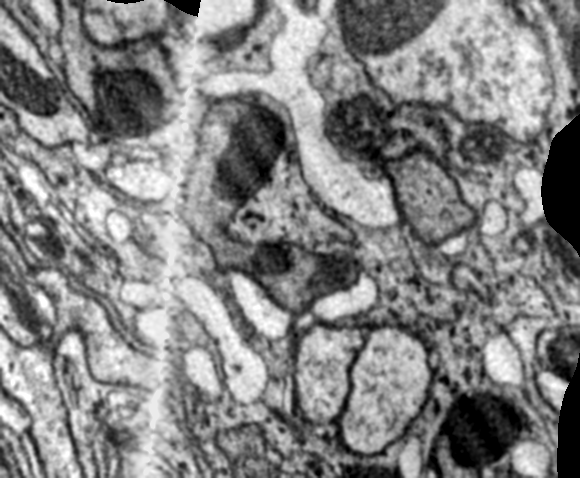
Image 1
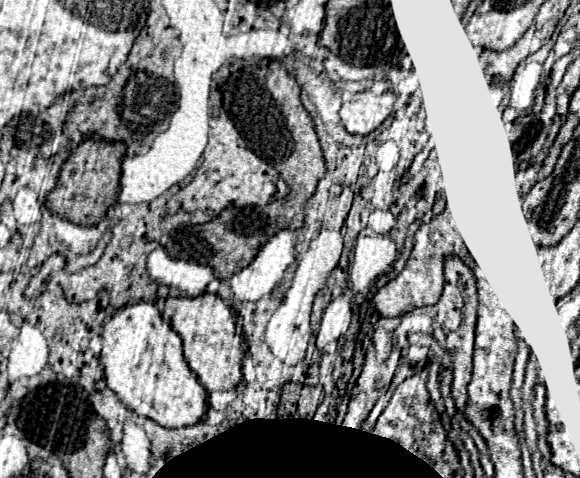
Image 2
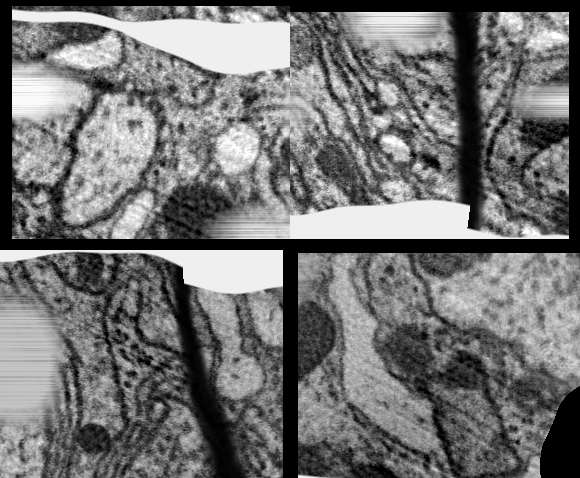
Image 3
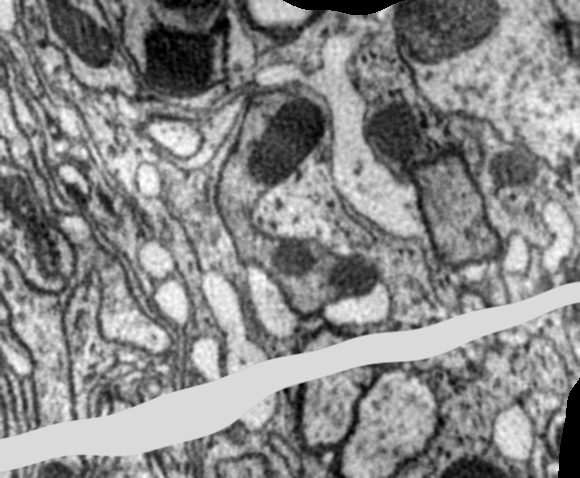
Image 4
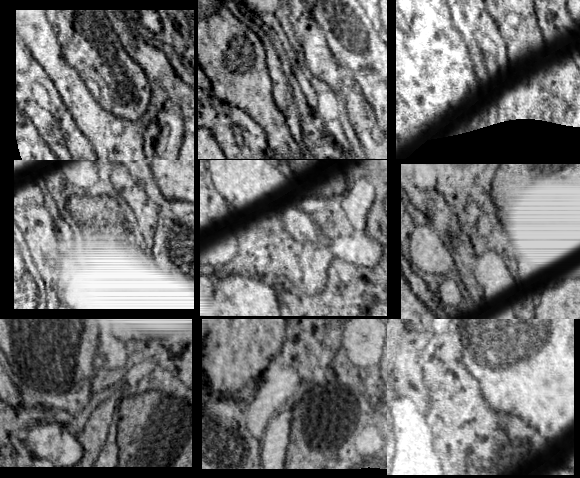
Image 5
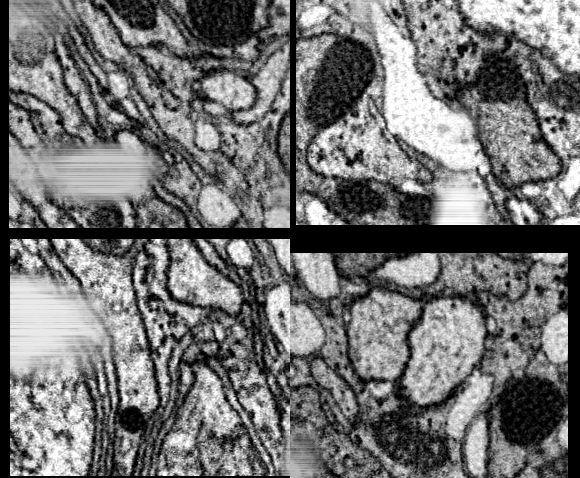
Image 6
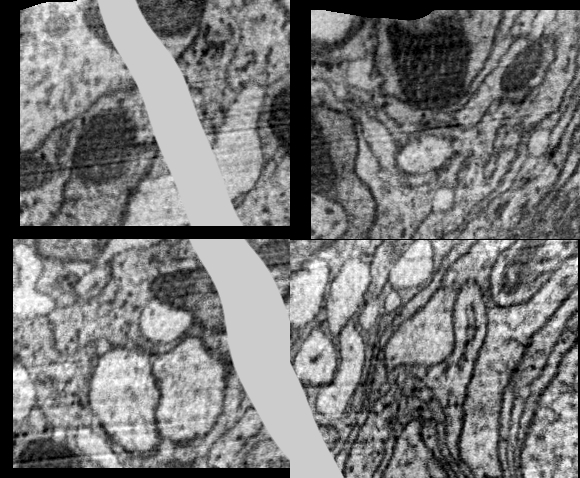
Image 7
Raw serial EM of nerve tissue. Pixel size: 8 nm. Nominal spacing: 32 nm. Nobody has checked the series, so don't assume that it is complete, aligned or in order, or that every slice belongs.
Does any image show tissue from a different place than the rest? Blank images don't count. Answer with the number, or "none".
none

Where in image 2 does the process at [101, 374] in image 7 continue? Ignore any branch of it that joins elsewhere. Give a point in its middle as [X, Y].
[141, 357]

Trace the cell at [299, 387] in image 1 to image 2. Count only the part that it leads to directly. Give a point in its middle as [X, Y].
[210, 346]

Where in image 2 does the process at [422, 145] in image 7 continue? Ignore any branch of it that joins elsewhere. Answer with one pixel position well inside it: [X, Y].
[364, 113]

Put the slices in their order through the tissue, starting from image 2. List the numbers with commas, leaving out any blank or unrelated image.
2, 1, 4, 3, 6, 5, 7

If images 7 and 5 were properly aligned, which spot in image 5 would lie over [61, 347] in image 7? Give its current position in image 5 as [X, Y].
[321, 289]

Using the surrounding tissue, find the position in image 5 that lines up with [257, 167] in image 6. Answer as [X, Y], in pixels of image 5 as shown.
[468, 211]

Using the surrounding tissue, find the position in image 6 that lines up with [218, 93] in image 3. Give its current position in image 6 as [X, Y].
[530, 283]

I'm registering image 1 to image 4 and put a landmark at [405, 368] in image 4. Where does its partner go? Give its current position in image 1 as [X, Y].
[393, 324]

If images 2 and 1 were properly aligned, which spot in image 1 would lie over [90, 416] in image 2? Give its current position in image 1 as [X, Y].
[446, 432]

